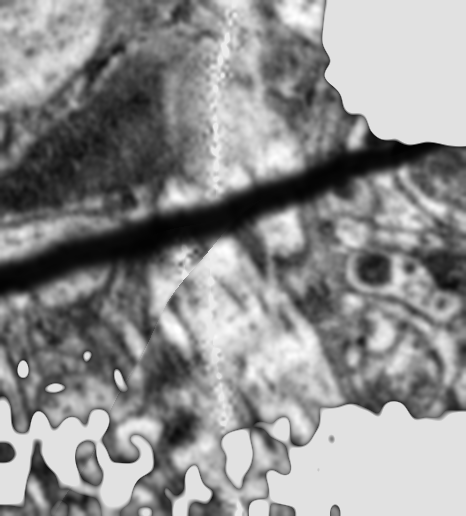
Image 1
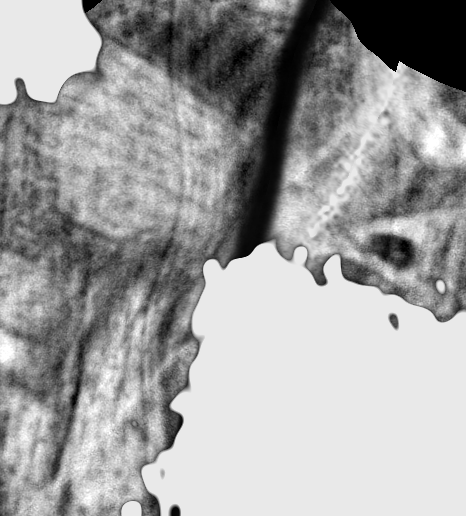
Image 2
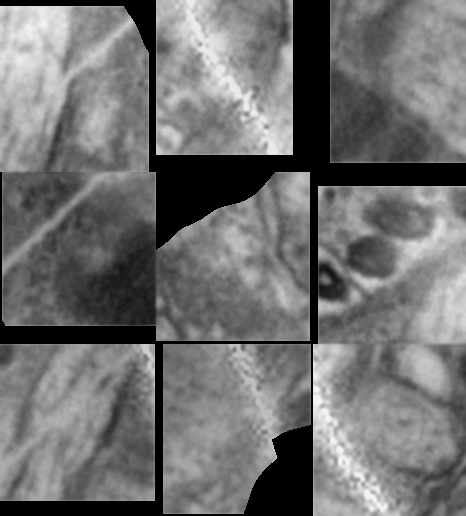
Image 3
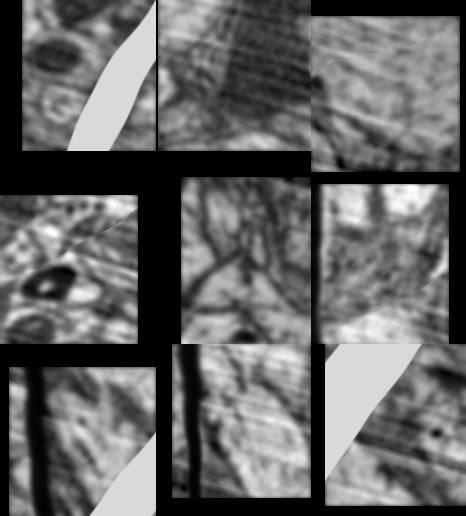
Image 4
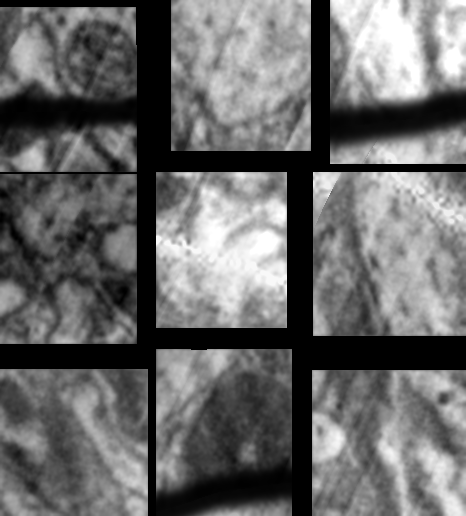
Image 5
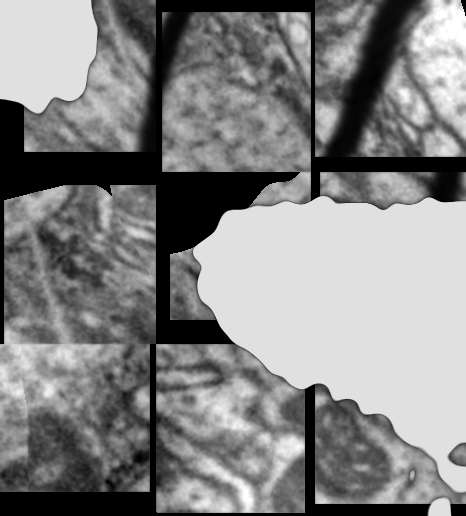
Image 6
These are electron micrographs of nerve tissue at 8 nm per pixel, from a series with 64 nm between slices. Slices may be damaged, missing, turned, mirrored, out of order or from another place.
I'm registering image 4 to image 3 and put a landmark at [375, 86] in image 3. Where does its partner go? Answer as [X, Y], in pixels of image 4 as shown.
[271, 127]

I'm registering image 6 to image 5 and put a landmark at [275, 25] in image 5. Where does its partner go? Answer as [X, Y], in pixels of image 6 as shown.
[167, 148]

